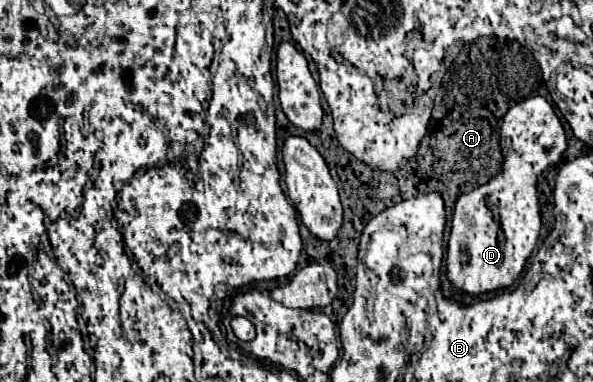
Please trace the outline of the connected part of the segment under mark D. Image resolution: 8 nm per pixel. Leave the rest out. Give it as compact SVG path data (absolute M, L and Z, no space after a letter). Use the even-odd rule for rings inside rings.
M529 97L507 111L501 123L499 143L501 143L501 155L503 155L501 173L497 173L485 185L479 185L473 191L463 193L459 197L459 205L455 207L453 219L451 219L451 237L447 247L447 277L455 291L463 291L469 295L495 291L497 287L509 287L521 273L527 257L535 249L535 243L541 231L537 177L549 165L557 163L561 153L567 147L563 125L559 117L555 115L553 107L543 97Z

